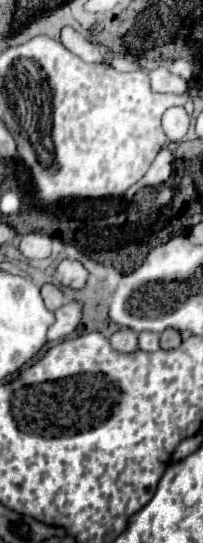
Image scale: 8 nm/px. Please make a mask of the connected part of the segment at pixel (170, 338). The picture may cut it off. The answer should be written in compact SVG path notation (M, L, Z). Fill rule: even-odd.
M166 329L160 337L160 347L162 349L176 349L182 343L182 337L176 329Z

